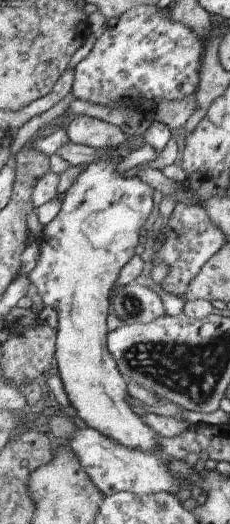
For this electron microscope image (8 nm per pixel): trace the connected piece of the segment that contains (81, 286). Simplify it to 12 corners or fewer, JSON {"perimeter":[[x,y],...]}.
{"perimeter":[[117,165],[66,192],[28,274],[58,313],[71,413],[154,450],[107,346],[109,292],[154,208]]}

